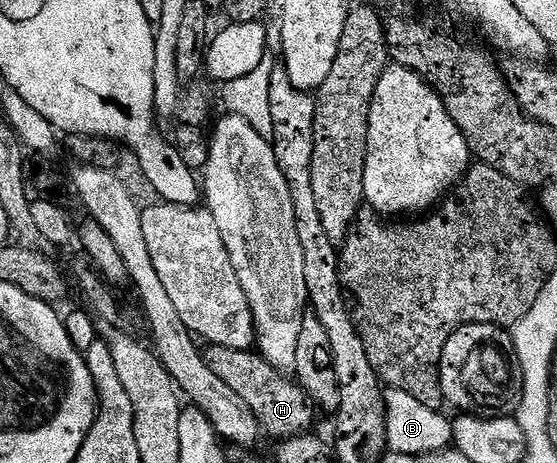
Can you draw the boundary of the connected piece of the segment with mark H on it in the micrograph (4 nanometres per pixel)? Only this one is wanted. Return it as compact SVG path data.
M210 346L208 350L204 352L204 356L211 373L221 378L223 385L231 385L231 389L235 389L235 393L243 397L266 436L274 435L275 440L282 441L312 428L309 426L313 423L315 407L300 382L294 381L288 374L276 371L256 350L240 351L215 346Z

